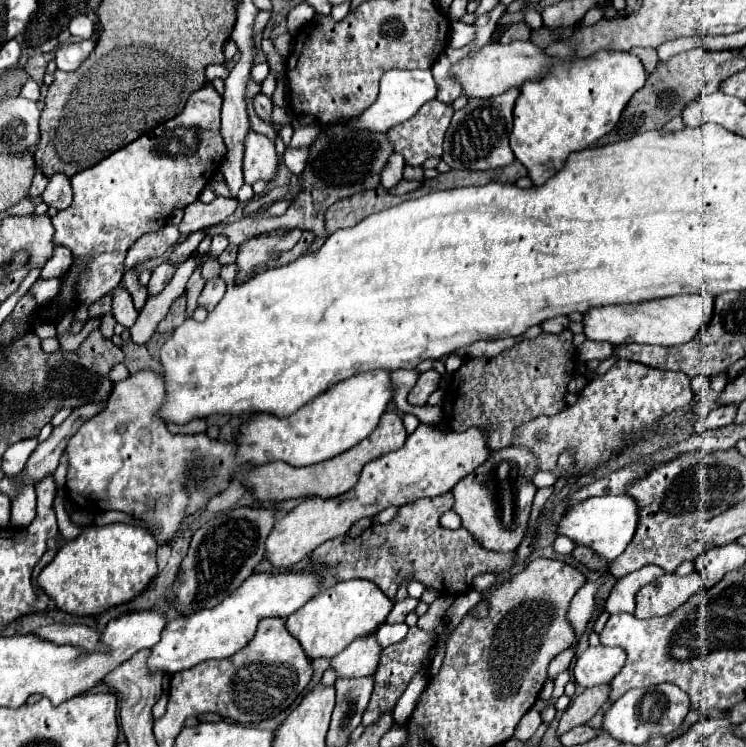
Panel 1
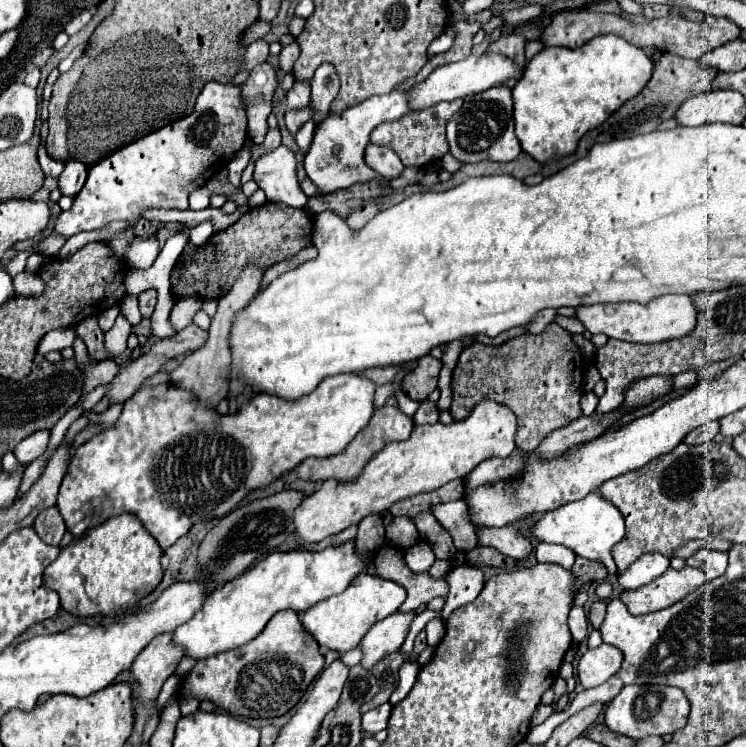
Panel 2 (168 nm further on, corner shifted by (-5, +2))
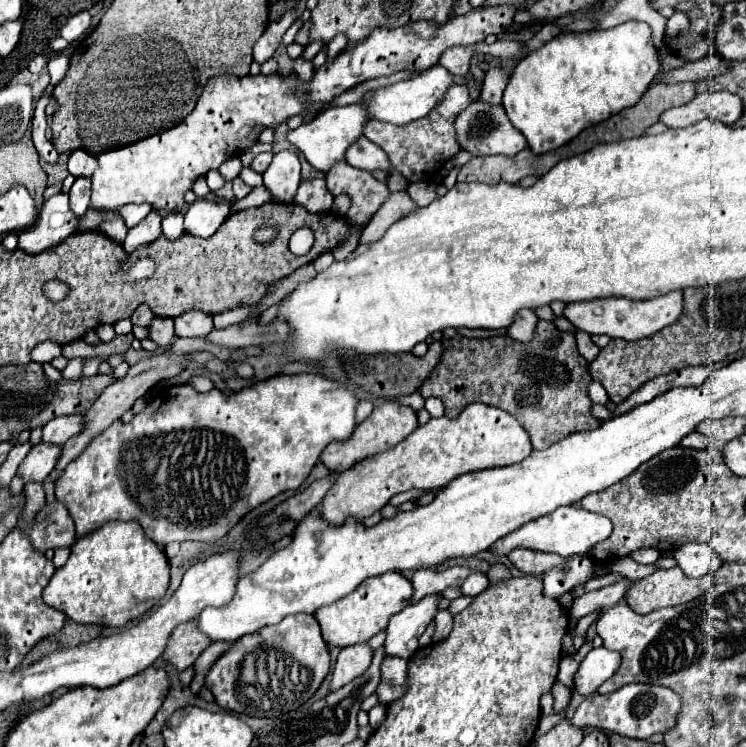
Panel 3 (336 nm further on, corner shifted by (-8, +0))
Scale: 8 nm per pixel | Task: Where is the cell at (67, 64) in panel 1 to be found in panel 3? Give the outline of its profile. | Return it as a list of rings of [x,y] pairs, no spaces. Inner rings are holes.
[[[57,55],[57,57],[53,57],[49,63],[47,63],[47,69],[49,69],[49,75],[51,75],[51,85],[57,85],[63,77],[65,77],[65,73],[67,73],[67,67],[69,67],[69,55]]]

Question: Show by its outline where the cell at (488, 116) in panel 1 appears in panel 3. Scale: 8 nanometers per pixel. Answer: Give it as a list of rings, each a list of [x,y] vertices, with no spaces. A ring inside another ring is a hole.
[[[475,101],[463,113],[459,113],[459,117],[455,121],[455,129],[457,129],[457,141],[459,141],[461,149],[465,149],[477,157],[487,157],[487,155],[509,155],[511,157],[527,147],[523,133],[511,125],[503,107],[483,105],[483,101]]]

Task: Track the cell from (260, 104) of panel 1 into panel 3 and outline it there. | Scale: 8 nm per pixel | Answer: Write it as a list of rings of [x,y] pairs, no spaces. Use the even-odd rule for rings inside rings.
[[[259,153],[259,155],[253,159],[251,169],[255,169],[257,173],[265,173],[265,169],[267,169],[269,163],[271,163],[271,159],[273,159],[273,153]]]

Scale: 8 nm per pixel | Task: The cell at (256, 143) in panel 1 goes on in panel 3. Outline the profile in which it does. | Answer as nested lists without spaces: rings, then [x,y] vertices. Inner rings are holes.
[[[279,151],[275,153],[269,169],[263,173],[263,185],[269,193],[281,201],[291,203],[301,183],[301,165],[295,153]]]

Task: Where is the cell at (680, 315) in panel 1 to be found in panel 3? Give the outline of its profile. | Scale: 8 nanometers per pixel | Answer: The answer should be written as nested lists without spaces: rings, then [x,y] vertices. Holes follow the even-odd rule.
[[[681,291],[667,293],[649,301],[631,301],[625,297],[603,297],[595,301],[577,301],[571,305],[565,305],[563,315],[573,323],[575,329],[581,329],[589,335],[609,335],[609,337],[621,337],[625,341],[635,341],[649,337],[663,327],[675,323],[679,315],[683,313],[683,295]]]

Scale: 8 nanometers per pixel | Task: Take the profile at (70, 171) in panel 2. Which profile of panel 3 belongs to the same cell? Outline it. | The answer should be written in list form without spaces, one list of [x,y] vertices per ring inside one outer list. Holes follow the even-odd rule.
[[[85,149],[69,155],[69,173],[73,177],[91,177],[97,167],[97,159],[91,157]]]

